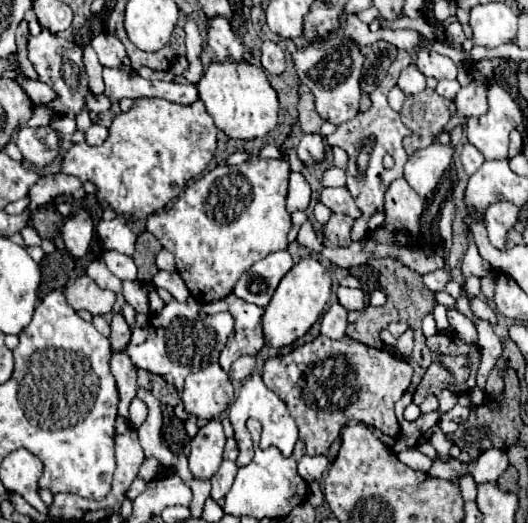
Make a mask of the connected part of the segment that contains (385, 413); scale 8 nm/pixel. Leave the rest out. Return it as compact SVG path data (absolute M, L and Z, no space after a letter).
M317 335L287 355L267 359L263 367L263 383L287 405L299 427L299 439L307 445L307 455L327 455L341 427L349 421L373 425L385 435L397 435L399 423L393 407L407 391L411 377L413 367L407 361L347 339L347 335L339 341Z

